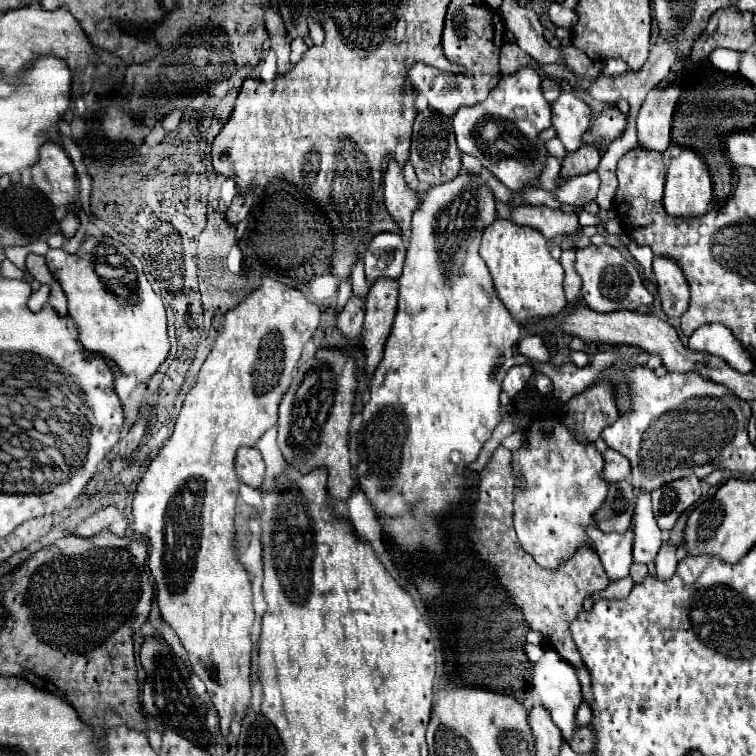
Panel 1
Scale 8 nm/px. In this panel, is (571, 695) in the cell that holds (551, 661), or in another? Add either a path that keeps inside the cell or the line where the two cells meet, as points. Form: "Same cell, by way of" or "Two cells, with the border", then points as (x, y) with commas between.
Same cell, by way of (562, 678)

